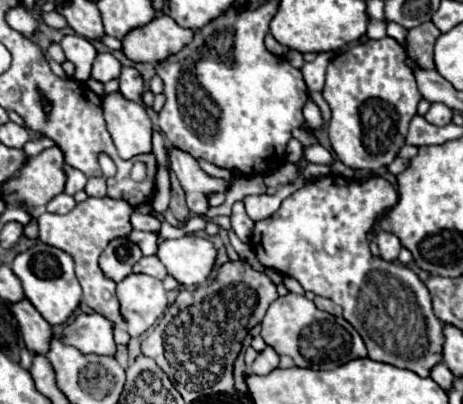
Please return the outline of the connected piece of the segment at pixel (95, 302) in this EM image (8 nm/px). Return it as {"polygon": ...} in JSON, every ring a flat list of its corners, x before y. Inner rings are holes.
{"polygon":[[104,196,104,198,86,198,84,202,76,204,76,208,72,212,64,214,64,216,50,214,50,212,42,212,38,216,38,236,40,236,40,240,44,244,56,246,56,248,74,256,76,276,78,276,80,286,84,290,82,300,116,326,124,324,120,304,118,304,118,298,116,298,116,284,102,274,102,270,98,266,98,258,112,238,130,234,130,230,132,230,130,214,132,212,134,212,134,208,128,202,112,200,112,198]]}

